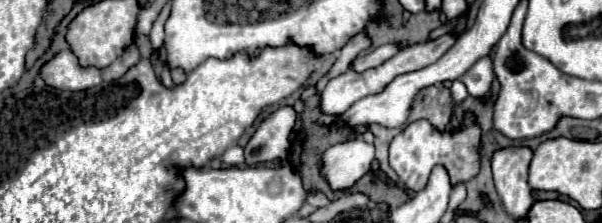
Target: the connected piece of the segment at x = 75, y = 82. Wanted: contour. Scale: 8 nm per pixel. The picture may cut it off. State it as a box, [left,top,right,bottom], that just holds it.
[39,50,101,90]

